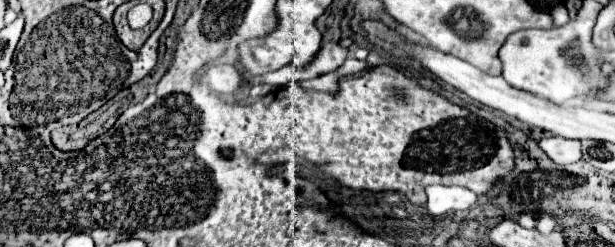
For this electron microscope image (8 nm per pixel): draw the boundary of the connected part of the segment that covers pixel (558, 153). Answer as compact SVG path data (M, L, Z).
M542 138L538 146L544 150L544 154L556 162L556 164L572 164L578 162L582 152L580 152L580 140L568 140L568 138Z

